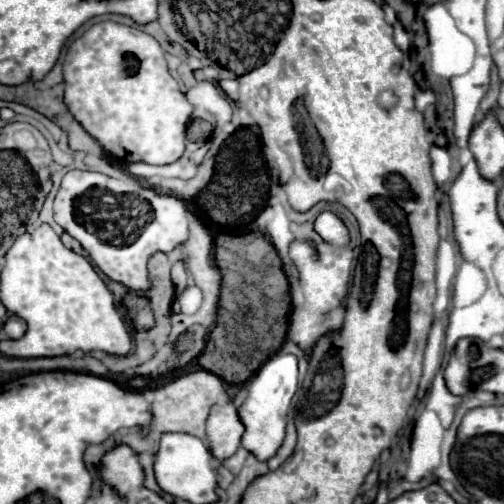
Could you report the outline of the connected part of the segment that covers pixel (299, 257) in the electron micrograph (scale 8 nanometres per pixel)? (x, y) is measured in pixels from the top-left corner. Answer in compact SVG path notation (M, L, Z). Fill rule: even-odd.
M338 220L330 226L326 222L322 226L314 226L316 232L324 238L324 244L318 244L318 248L310 248L306 242L292 242L290 246L290 258L296 264L300 272L300 284L306 296L306 302L302 308L294 310L292 314L292 338L304 348L304 354L310 356L312 346L324 336L328 330L338 330L344 320L344 308L342 298L346 296L346 286L350 280L350 270L352 270L352 248L348 246L348 230L346 226ZM318 250L318 256L316 256Z

